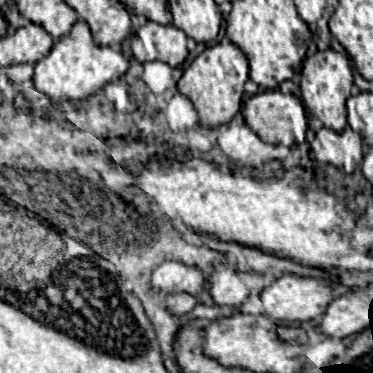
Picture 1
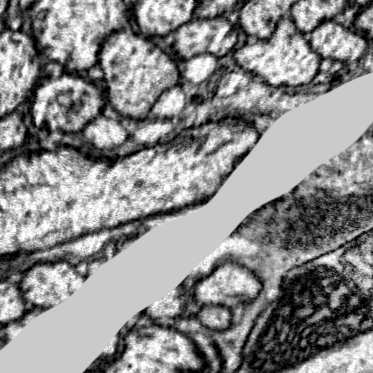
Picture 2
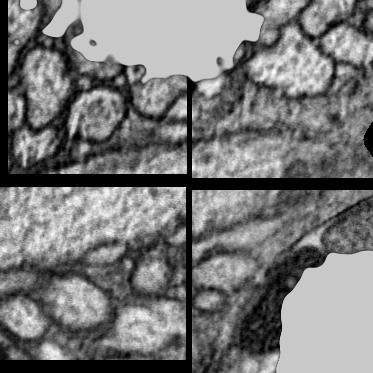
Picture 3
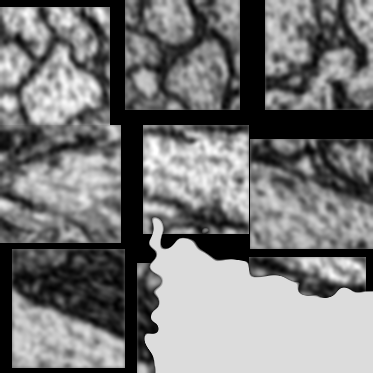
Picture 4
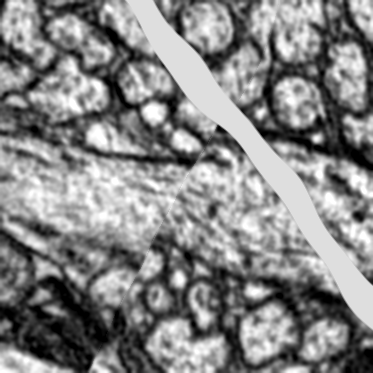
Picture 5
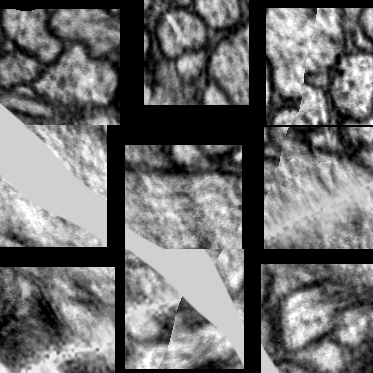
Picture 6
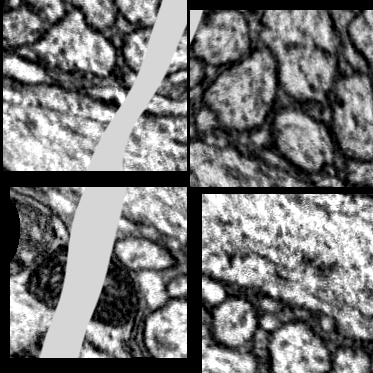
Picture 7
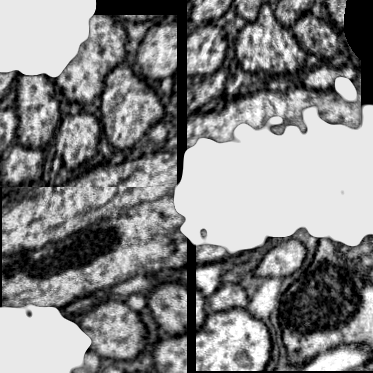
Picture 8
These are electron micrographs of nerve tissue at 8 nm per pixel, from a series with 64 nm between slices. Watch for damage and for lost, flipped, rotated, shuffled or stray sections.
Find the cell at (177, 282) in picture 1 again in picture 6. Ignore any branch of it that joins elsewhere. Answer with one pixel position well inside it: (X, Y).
(81, 319)

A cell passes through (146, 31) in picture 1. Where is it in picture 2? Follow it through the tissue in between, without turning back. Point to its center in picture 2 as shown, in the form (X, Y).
(199, 37)

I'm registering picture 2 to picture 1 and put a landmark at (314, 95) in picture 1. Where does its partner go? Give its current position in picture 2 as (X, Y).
(24, 78)

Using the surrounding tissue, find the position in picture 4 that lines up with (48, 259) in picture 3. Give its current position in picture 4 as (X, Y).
(337, 275)

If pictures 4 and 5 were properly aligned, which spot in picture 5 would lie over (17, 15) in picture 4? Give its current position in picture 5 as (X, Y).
(18, 34)

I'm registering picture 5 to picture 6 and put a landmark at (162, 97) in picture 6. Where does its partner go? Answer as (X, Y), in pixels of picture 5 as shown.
(130, 136)

